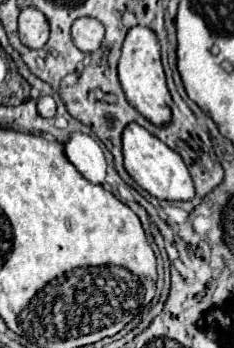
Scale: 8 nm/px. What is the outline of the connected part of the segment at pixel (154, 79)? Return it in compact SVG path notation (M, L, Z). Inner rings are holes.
M132 27L124 39L122 57L118 63L118 79L128 103L150 123L154 125L168 125L172 117L172 97L166 87L166 77L160 61L160 43L154 31L146 27Z

